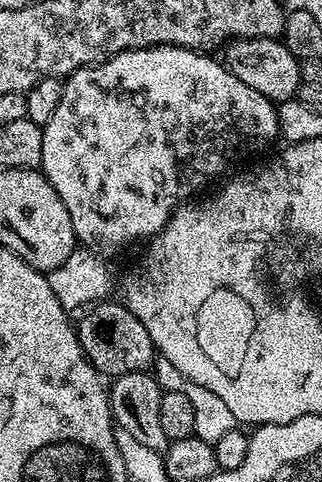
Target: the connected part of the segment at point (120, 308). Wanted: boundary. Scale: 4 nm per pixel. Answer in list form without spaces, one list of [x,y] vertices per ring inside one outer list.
[[[94,303],[84,313],[86,316],[81,321],[76,321],[77,340],[83,354],[105,378],[152,369],[155,364],[155,349],[151,334],[147,334],[147,326],[143,326],[143,322],[139,322],[139,318],[135,318],[135,314],[131,314],[124,303],[109,303]]]

